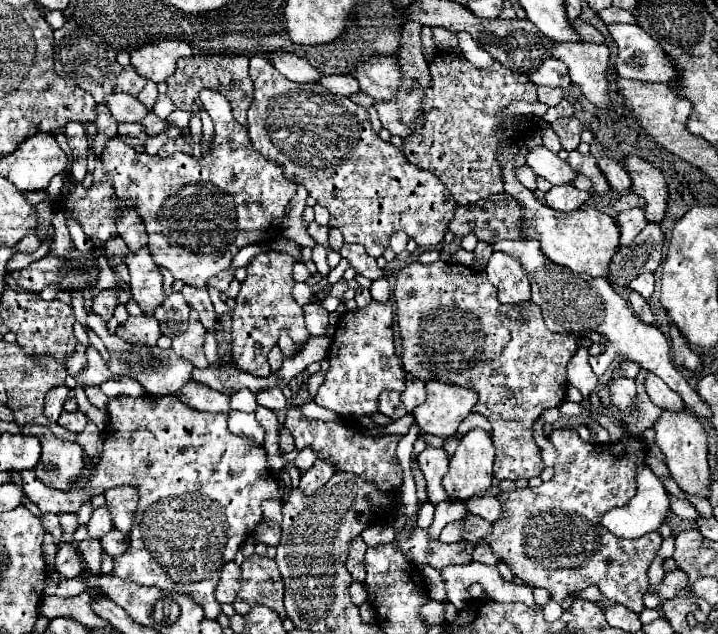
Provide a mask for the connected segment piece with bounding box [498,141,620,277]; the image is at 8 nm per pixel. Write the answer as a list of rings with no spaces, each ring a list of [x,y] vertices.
[[[510,141],[510,143],[501,143],[498,150],[498,162],[502,167],[504,191],[512,195],[514,199],[518,199],[518,203],[522,205],[524,213],[522,213],[522,237],[526,239],[536,239],[540,241],[540,249],[546,255],[546,259],[550,259],[552,263],[564,265],[568,269],[572,269],[574,273],[588,273],[588,275],[606,275],[608,273],[608,265],[612,261],[612,255],[618,249],[618,225],[616,221],[596,209],[576,209],[570,213],[562,213],[562,211],[554,211],[548,205],[542,205],[532,191],[528,191],[518,179],[516,179],[517,166],[525,164],[526,161],[526,145],[520,141]]]

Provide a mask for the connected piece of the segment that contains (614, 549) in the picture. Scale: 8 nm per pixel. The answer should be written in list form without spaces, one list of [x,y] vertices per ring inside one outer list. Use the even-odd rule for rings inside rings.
[[[558,429],[548,435],[548,441],[556,449],[556,465],[554,465],[554,477],[548,483],[542,483],[538,487],[526,487],[526,489],[514,489],[510,493],[500,491],[496,497],[502,501],[504,513],[494,523],[492,533],[482,537],[478,543],[486,543],[494,549],[494,555],[502,563],[510,567],[514,577],[522,579],[530,587],[544,587],[548,589],[550,597],[558,603],[564,601],[564,597],[570,591],[580,591],[590,585],[596,585],[602,595],[606,595],[610,601],[616,601],[624,607],[628,607],[634,613],[644,611],[642,597],[648,591],[648,569],[654,561],[662,537],[660,533],[648,533],[640,539],[620,539],[612,535],[608,529],[600,525],[600,519],[606,511],[624,507],[636,494],[636,467],[644,463],[644,457],[648,453],[646,445],[632,435],[626,435],[622,441],[608,443],[608,445],[596,445],[582,441],[576,431],[572,429]]]

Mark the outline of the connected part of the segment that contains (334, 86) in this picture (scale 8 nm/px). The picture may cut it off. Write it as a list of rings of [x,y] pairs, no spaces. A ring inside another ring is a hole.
[[[322,75],[318,83],[336,95],[350,97],[352,93],[358,93],[358,81],[354,81],[350,75]]]

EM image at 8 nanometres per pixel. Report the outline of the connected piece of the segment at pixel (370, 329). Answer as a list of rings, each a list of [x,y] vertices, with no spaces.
[[[372,301],[368,307],[348,311],[340,317],[332,345],[328,351],[330,369],[326,381],[320,385],[314,401],[316,405],[330,409],[342,417],[358,419],[378,411],[378,397],[386,389],[402,391],[406,385],[406,373],[396,357],[394,333],[392,333],[392,307],[390,303]]]

